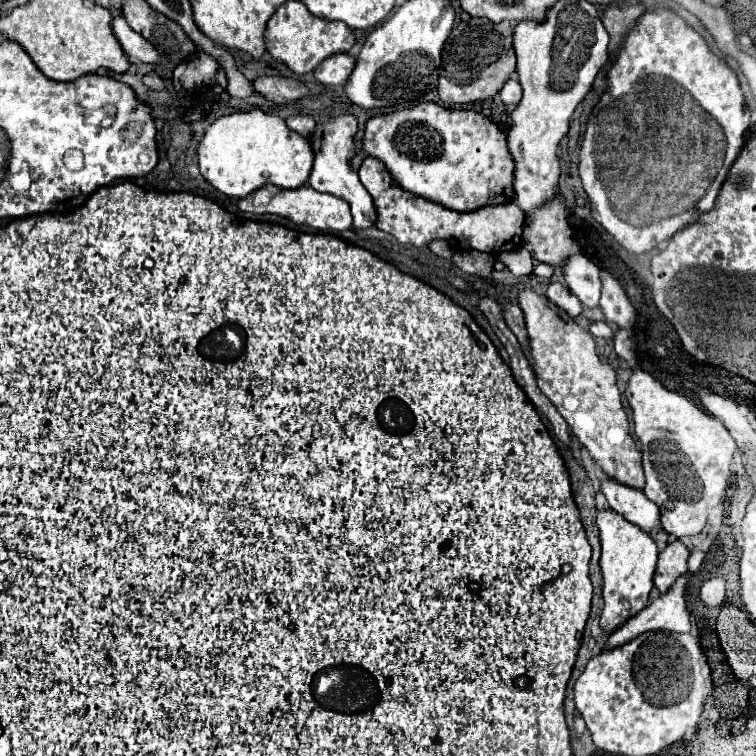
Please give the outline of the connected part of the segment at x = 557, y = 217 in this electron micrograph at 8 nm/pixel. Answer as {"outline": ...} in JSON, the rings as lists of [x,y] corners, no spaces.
{"outline":[[[562,195],[526,217],[522,241],[536,261],[554,267],[564,267],[568,253],[580,253],[580,245],[574,241],[566,219]]]}

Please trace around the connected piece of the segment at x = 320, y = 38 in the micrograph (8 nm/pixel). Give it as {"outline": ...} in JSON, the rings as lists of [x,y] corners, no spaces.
{"outline":[[[286,1],[284,5],[280,5],[280,9],[268,21],[264,39],[268,53],[276,61],[286,63],[298,75],[314,71],[326,57],[350,51],[350,47],[354,45],[354,35],[348,25],[316,17],[308,13],[307,7],[300,1]]]}

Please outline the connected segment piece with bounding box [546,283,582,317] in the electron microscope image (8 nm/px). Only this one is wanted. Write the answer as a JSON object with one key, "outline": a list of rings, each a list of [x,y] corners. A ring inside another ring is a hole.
{"outline":[[[550,283],[550,285],[548,285],[548,291],[546,291],[546,297],[548,297],[554,305],[562,307],[570,317],[578,317],[578,315],[582,313],[580,301],[578,301],[562,283]]]}

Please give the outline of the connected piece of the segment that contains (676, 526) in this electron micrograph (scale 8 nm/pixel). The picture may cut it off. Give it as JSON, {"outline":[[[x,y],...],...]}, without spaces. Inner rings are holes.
{"outline":[[[634,369],[626,397],[632,407],[634,433],[642,443],[642,463],[646,473],[644,495],[660,507],[666,533],[676,537],[700,533],[708,519],[708,509],[720,503],[728,477],[732,475],[730,465],[736,451],[734,439],[716,417],[704,413],[688,397],[668,391],[642,369]]]}

